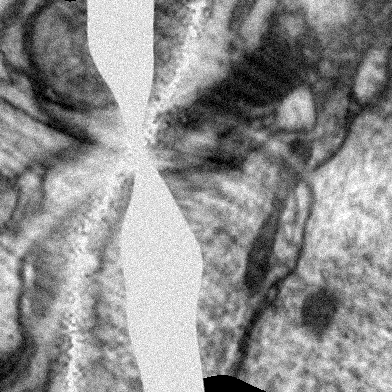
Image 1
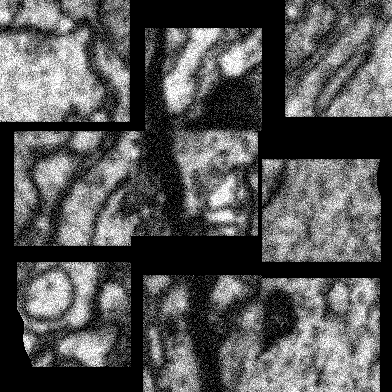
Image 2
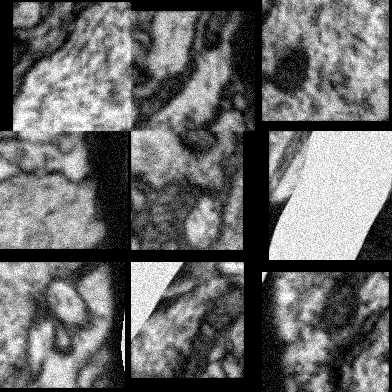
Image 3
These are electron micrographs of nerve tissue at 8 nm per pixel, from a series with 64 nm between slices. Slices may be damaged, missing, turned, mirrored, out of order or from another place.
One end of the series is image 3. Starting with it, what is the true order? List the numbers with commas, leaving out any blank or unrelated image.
3, 1, 2

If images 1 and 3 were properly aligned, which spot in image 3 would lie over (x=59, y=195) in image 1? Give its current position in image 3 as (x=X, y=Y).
(x=96, y=297)

